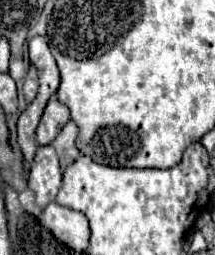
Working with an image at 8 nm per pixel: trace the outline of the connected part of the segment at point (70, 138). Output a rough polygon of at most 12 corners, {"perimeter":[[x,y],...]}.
{"perimeter":[[69,122],[61,128],[51,146],[57,150],[61,168],[79,156],[75,148],[77,126]]}

